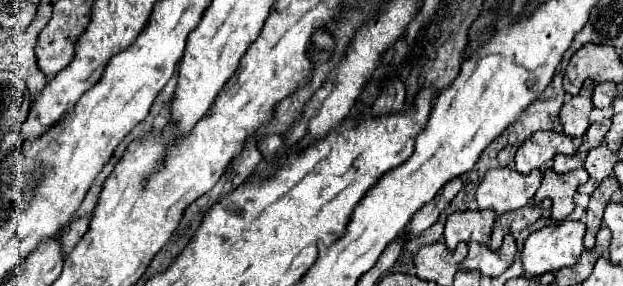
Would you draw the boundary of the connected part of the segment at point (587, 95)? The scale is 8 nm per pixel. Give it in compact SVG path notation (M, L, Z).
M583 89L577 97L573 97L569 103L565 103L559 111L559 121L565 129L565 135L569 137L581 137L589 129L589 111L593 109L591 103L591 89Z

